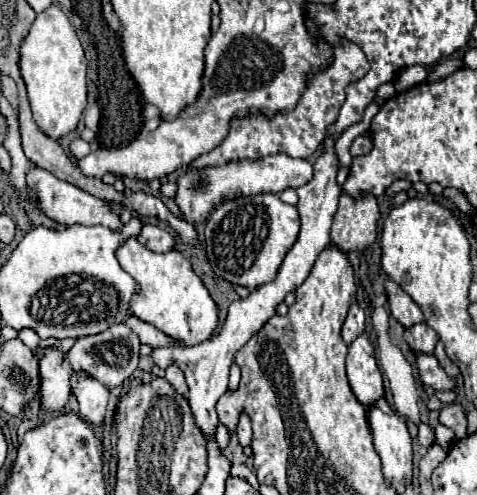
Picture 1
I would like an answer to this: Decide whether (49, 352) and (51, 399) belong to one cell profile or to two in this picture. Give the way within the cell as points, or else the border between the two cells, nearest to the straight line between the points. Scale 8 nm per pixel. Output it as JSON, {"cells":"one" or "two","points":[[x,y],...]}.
{"cells":"one","points":[[52,398]]}

